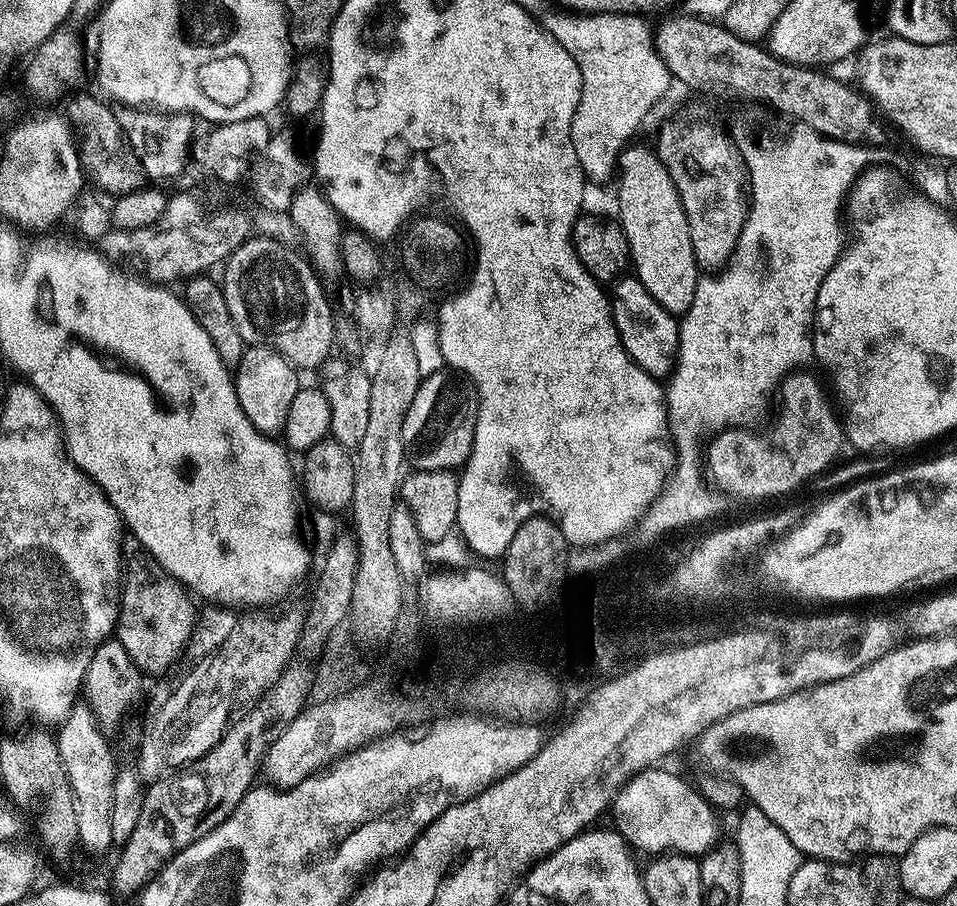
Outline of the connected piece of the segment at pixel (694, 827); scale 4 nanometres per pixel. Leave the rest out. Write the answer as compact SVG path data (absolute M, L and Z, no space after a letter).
M660 766L646 768L623 782L620 797L618 794L610 805L611 811L616 811L615 831L633 849L641 848L651 854L673 852L703 857L718 840L713 805L682 777L662 769Z

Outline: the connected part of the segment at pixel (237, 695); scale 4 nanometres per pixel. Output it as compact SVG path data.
M224 606L206 607L208 608L202 608L197 615L195 630L184 656L185 662L188 662L188 675L182 677L172 688L176 696L169 691L164 702L147 718L142 728L136 768L143 779L159 779L165 771L185 767L212 750L224 736L222 726L226 726L228 721L228 706L242 706L252 702L250 698L258 696L258 688L262 690L268 682L276 681L284 672L285 666L295 657L307 616L307 611L302 608L292 608L279 617L254 610L249 613L248 620L245 613Z

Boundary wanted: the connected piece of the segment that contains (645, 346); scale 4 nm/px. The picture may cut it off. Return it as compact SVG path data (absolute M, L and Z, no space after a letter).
M628 274L615 281L610 292L614 326L620 335L620 341L628 357L646 374L657 378L671 377L676 367L676 351L680 348L680 325L677 317L670 315L642 286L635 275Z

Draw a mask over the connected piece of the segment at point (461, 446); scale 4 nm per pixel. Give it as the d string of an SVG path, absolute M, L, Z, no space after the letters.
M448 370L425 375L400 427L407 463L425 472L463 469L474 446L477 410L476 385L471 380Z

